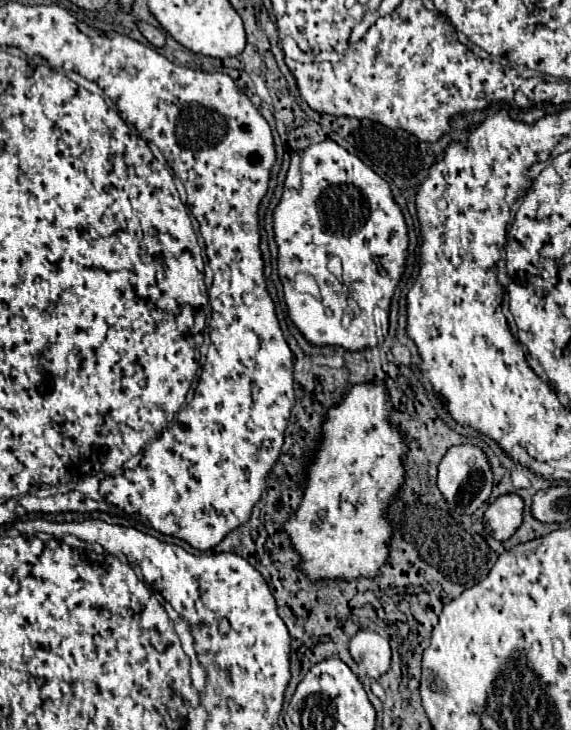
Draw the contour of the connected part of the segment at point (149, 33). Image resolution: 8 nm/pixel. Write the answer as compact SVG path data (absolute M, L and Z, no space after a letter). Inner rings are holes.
M141 22L141 24L139 24L139 30L141 30L141 34L143 34L155 48L163 48L163 46L165 46L165 34L163 34L161 30L157 30L155 26L151 26L151 24L147 24L147 22Z

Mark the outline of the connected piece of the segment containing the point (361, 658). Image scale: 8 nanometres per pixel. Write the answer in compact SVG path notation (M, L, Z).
M359 630L351 638L351 656L357 664L363 664L369 678L381 678L391 664L389 642L373 630Z

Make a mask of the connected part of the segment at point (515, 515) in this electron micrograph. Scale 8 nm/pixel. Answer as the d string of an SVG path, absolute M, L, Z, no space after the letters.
M517 494L499 496L487 506L483 520L495 540L511 538L523 522L523 498Z

